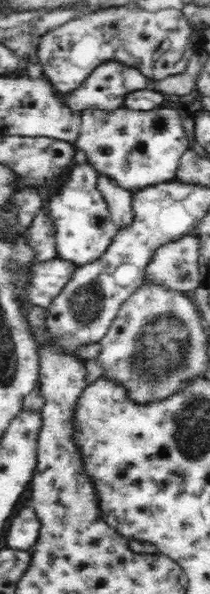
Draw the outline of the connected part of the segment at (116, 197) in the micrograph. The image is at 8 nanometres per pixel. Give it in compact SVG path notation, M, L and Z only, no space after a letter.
M100 176L98 183L110 212L110 220L115 223L119 229L133 224L135 211L133 211L133 193L116 186L109 178Z

